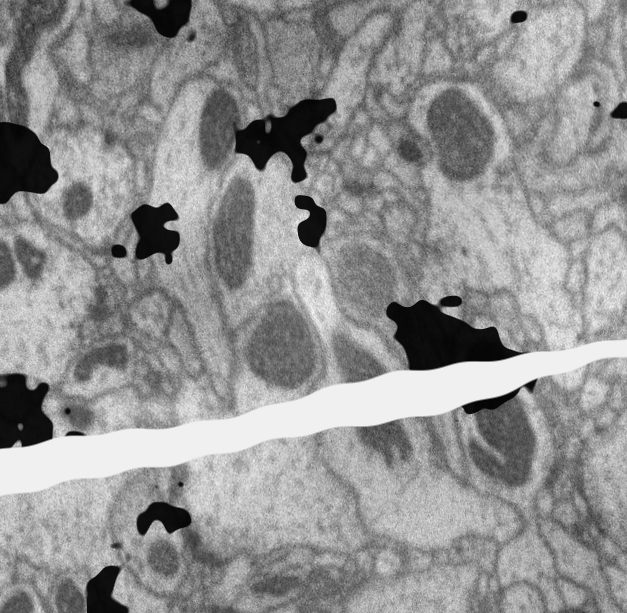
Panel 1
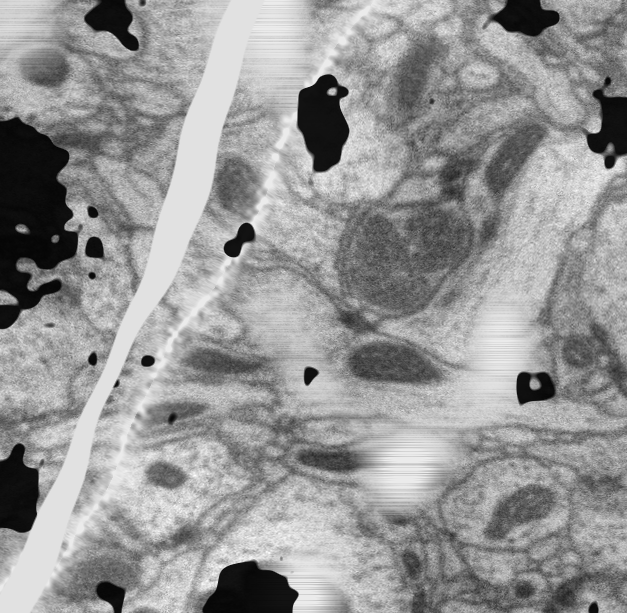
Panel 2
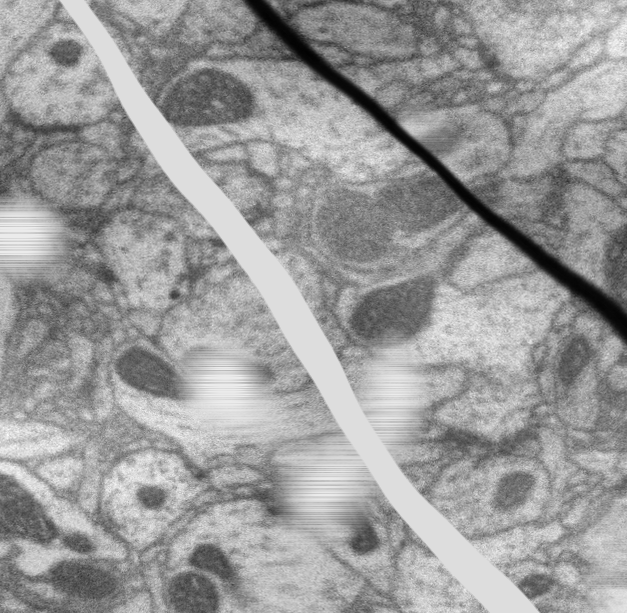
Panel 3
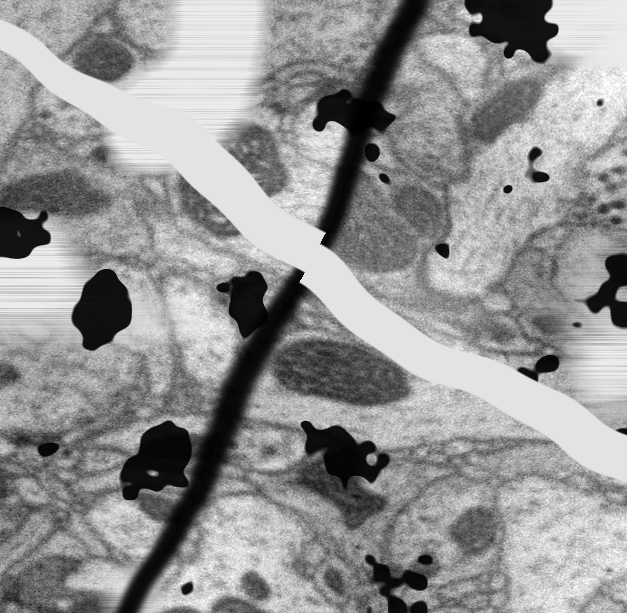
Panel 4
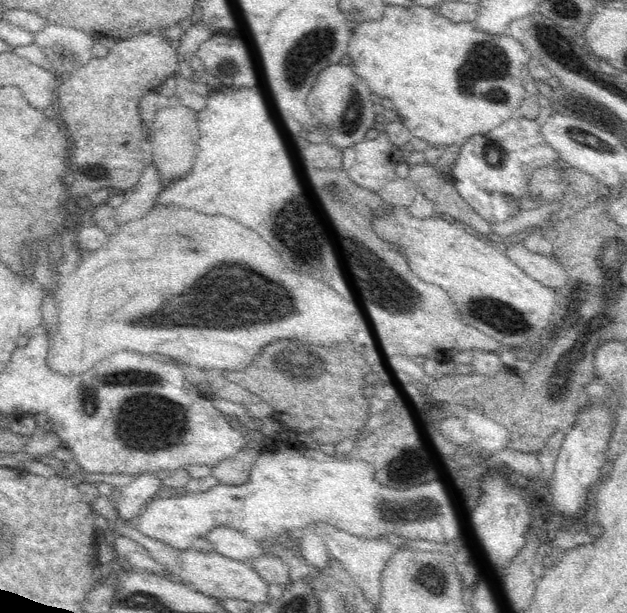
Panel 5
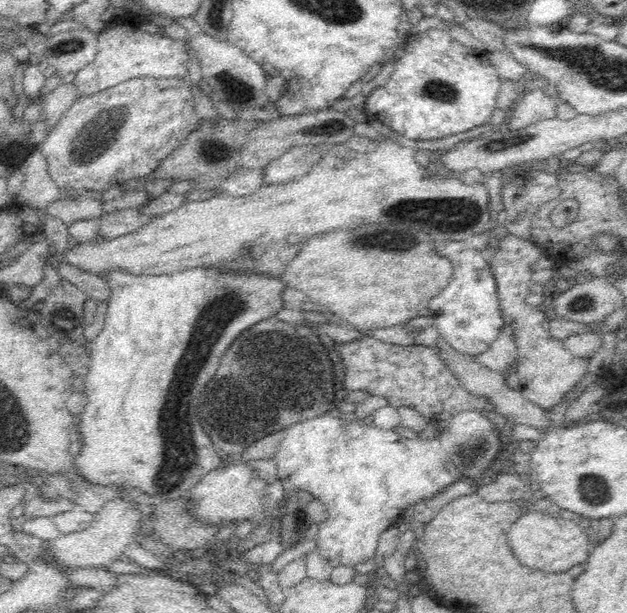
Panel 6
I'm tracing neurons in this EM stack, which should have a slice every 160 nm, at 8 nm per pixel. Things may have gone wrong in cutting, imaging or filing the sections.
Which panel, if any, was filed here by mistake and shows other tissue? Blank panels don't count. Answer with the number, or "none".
none

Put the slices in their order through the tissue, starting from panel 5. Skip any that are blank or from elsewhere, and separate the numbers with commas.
5, 1, 3, 6, 2, 4

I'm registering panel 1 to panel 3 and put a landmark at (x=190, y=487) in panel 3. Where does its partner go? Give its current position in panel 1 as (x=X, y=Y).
(x=101, y=232)

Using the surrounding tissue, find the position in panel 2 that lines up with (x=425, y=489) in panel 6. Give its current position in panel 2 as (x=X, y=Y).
(x=270, y=127)

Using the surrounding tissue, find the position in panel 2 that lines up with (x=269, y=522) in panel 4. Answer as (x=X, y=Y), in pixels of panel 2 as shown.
(x=329, y=496)

